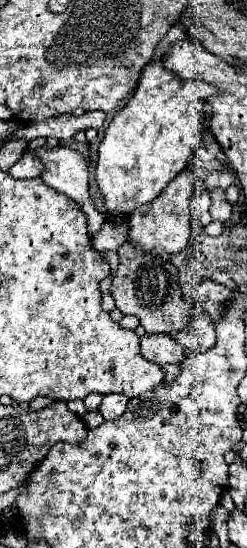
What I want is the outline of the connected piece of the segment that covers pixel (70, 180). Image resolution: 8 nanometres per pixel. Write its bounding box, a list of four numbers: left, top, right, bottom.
[34,145,104,235]

